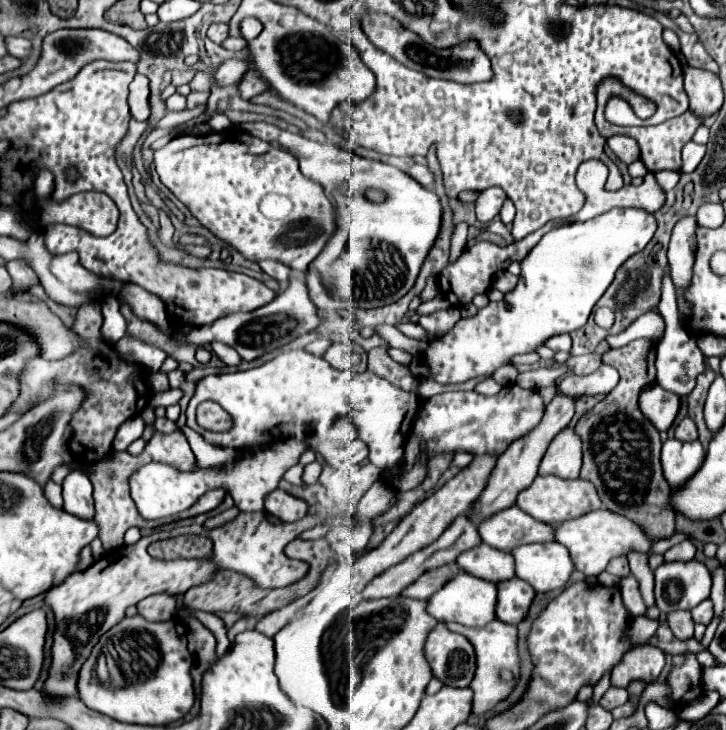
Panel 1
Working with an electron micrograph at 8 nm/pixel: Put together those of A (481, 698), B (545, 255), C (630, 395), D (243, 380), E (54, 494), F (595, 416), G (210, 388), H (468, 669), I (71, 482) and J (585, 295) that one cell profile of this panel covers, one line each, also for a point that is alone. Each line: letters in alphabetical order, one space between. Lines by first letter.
A
B J
C F
D G
E
H
I

